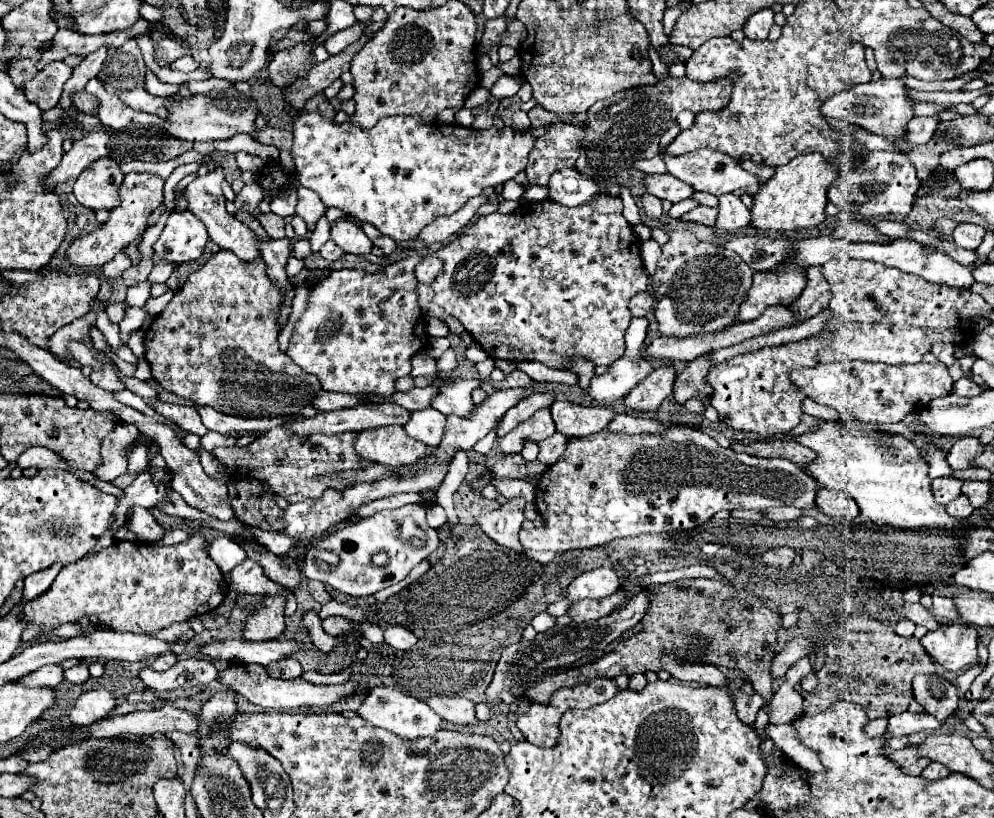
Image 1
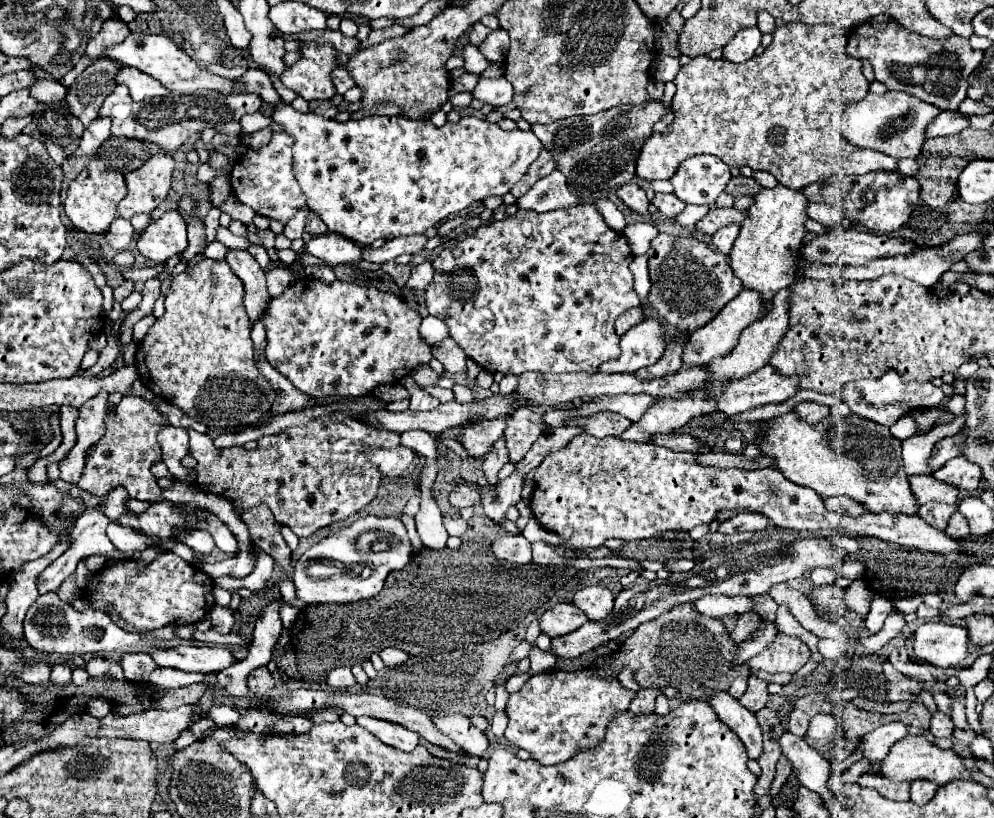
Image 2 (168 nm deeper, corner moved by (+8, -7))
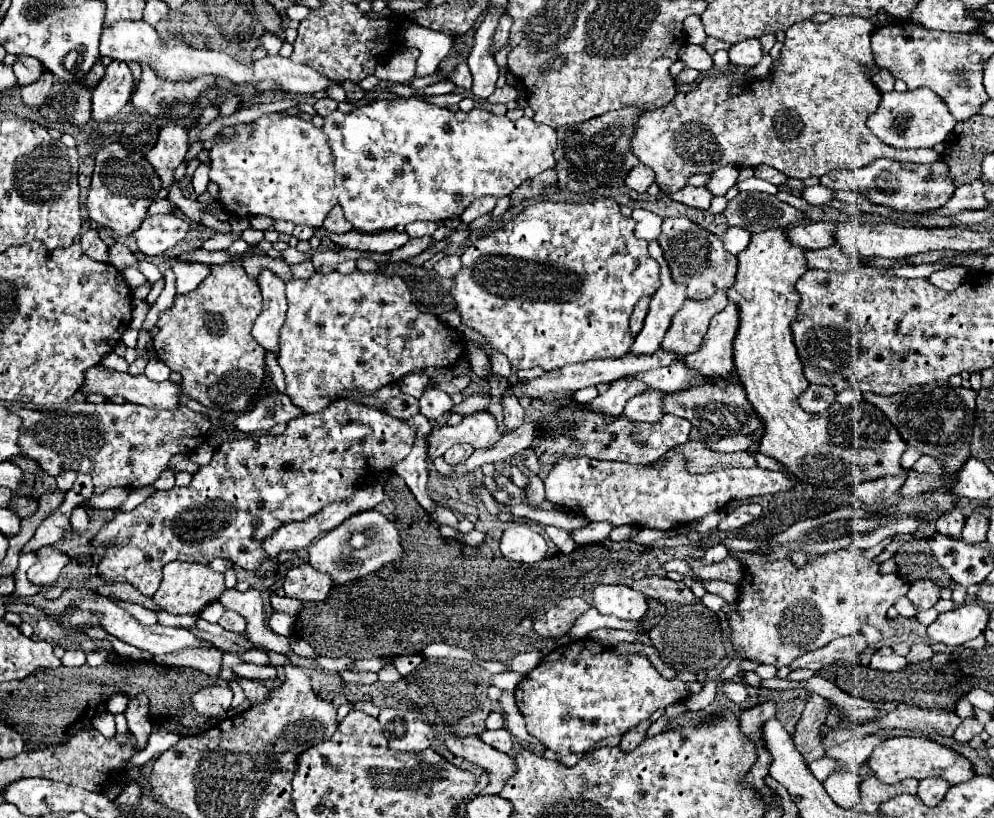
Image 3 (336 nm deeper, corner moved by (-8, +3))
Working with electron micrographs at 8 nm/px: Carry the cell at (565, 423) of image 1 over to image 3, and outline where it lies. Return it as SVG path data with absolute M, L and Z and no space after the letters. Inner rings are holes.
M650 388L650 390L630 398L624 414L628 418L640 420L640 422L658 422L664 416L662 400L664 400L664 392Z

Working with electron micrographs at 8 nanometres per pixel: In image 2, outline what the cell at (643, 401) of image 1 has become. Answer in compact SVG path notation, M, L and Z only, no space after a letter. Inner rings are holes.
M678 338L678 342L668 344L662 358L652 366L652 368L642 368L640 372L636 372L638 380L656 380L656 378L664 378L668 374L674 374L680 370L682 364L682 338Z

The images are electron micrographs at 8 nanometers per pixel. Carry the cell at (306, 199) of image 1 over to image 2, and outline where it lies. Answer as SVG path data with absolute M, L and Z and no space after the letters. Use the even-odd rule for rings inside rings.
M298 208L296 214L288 220L286 228L284 228L284 234L294 240L294 238L302 238L304 234L304 226L306 226L306 220L308 220L308 214L310 214L310 208Z

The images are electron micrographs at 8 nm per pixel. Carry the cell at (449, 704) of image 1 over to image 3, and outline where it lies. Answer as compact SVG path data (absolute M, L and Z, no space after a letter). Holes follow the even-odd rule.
M502 728L502 730L484 730L482 734L480 734L480 740L482 742L486 742L488 746L492 746L492 748L496 748L496 750L500 750L500 752L510 752L512 750L512 736Z

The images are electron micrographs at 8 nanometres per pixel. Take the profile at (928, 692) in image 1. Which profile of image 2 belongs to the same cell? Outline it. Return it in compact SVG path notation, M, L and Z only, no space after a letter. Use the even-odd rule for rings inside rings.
M934 710L932 712L932 720L930 720L930 732L936 736L936 738L948 738L952 734L952 720L948 714L940 712L940 710Z

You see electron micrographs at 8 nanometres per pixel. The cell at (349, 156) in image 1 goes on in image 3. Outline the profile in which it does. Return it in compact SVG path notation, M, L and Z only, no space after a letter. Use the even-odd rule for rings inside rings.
M420 98L374 100L350 114L332 112L324 118L324 132L330 140L336 158L336 188L338 202L344 208L348 222L360 232L380 232L396 226L406 226L416 220L442 222L460 216L476 198L502 198L512 194L520 184L532 180L544 170L554 168L556 130L536 124L532 118L510 120L488 110L450 112L448 108L430 104Z

